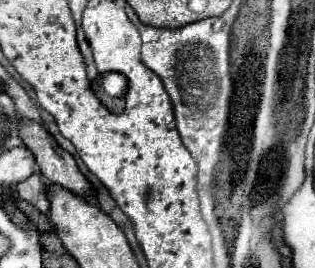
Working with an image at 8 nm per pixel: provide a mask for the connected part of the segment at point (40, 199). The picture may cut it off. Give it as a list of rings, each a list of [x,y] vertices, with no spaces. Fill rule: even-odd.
[[[39,173],[31,175],[29,179],[21,181],[17,185],[17,195],[23,201],[29,201],[31,205],[35,205],[41,213],[49,211],[49,199],[47,199],[47,183],[43,181],[43,177]]]

